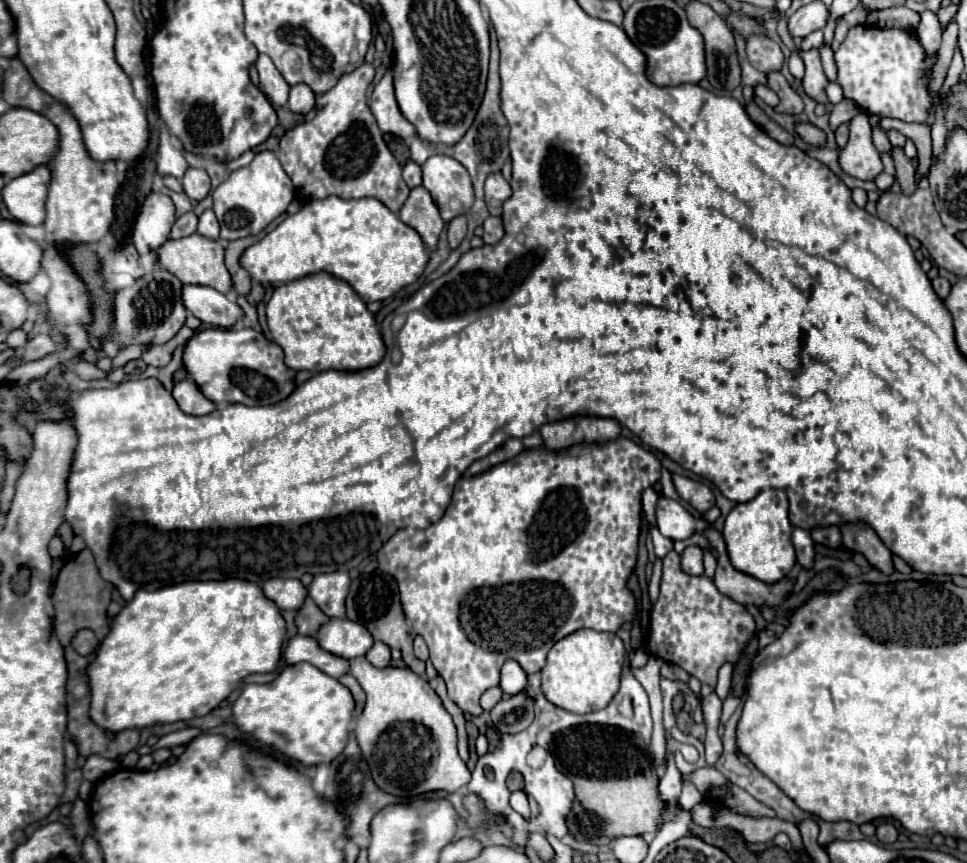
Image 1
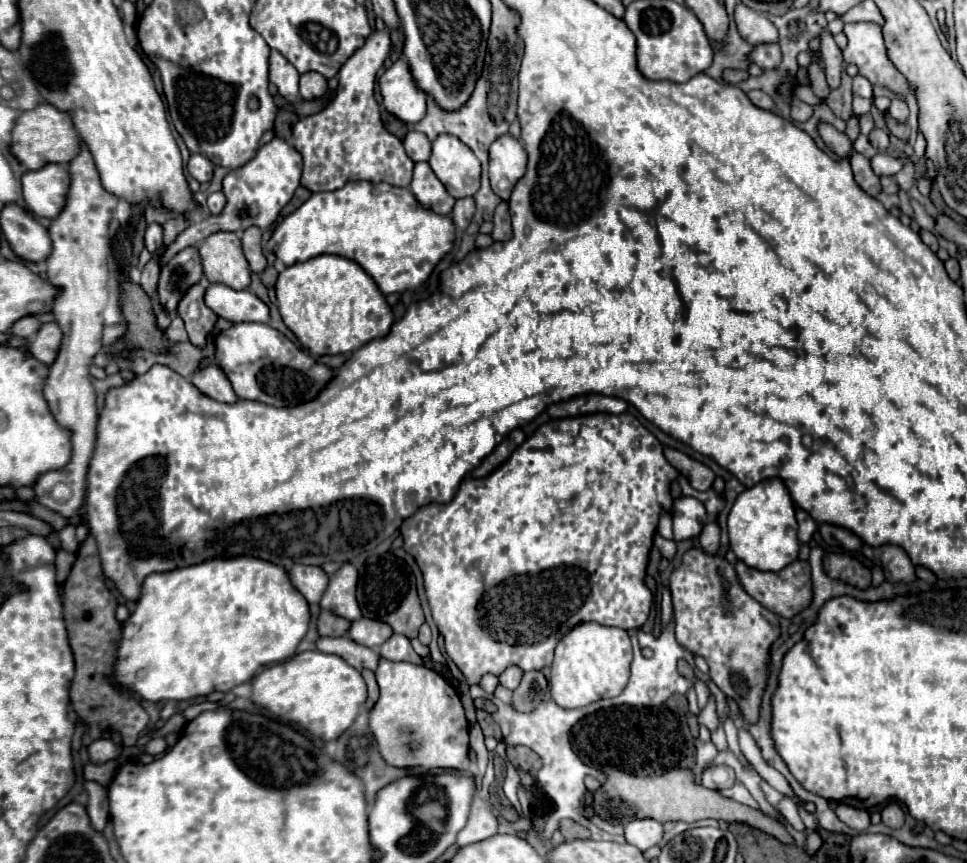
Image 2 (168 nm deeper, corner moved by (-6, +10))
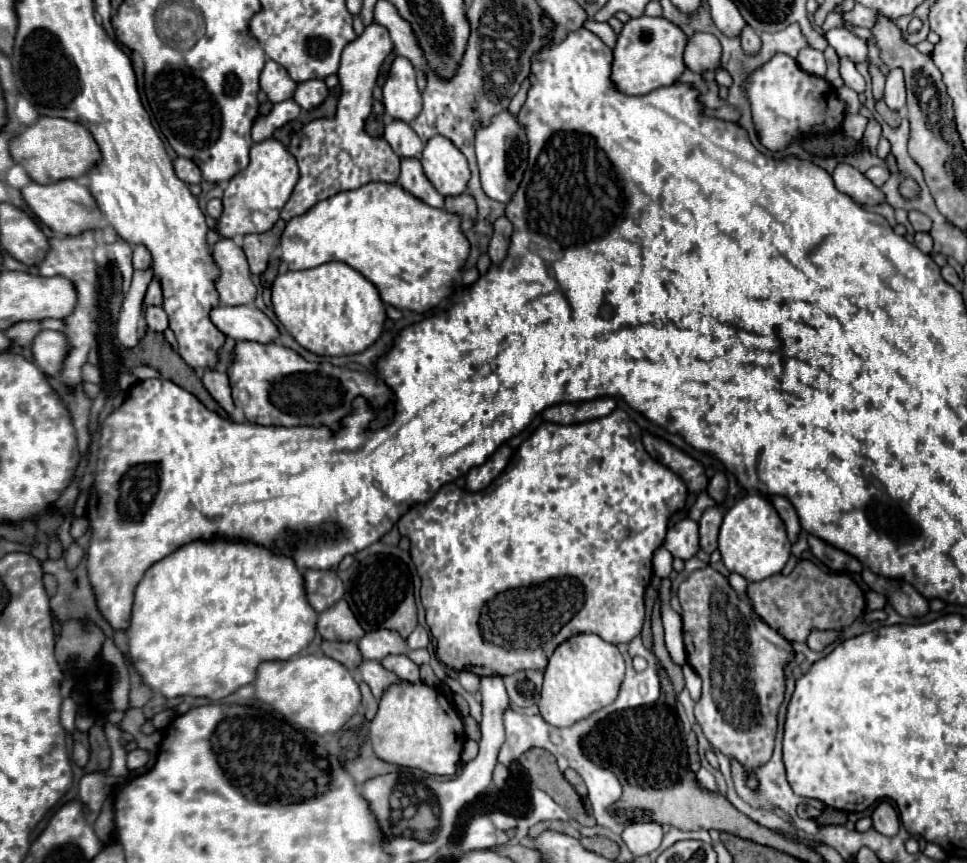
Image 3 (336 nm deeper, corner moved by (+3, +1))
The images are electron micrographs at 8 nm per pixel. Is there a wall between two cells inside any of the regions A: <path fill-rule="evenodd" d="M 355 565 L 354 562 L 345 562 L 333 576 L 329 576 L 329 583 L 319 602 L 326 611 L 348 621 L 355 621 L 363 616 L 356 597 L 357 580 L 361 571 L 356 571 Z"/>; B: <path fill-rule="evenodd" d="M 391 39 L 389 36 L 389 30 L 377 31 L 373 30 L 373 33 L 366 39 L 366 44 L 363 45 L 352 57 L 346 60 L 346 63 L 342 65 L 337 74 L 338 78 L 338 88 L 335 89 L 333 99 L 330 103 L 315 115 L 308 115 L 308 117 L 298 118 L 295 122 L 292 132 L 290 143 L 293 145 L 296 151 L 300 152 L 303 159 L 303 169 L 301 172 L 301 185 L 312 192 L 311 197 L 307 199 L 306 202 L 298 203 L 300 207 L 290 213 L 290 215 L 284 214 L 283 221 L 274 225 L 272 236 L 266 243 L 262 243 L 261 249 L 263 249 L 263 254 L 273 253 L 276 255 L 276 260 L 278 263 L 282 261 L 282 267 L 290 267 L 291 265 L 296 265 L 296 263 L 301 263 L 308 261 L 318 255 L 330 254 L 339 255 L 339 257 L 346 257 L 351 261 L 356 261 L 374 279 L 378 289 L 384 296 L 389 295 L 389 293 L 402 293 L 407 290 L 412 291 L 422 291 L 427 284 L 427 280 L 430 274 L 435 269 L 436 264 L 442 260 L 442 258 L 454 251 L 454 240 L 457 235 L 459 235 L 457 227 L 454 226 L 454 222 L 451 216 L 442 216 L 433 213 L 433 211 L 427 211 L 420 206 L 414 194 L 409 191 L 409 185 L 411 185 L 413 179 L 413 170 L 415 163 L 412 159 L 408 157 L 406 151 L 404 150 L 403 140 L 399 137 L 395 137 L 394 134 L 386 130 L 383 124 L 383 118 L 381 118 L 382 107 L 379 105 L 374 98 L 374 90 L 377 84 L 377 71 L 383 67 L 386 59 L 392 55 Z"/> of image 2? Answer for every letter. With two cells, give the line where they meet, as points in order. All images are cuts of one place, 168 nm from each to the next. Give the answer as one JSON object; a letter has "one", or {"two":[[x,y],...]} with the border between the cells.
{"A":"one","B":{"two":[[408,188],[395,186],[383,181],[349,180],[334,190],[312,193]]}}

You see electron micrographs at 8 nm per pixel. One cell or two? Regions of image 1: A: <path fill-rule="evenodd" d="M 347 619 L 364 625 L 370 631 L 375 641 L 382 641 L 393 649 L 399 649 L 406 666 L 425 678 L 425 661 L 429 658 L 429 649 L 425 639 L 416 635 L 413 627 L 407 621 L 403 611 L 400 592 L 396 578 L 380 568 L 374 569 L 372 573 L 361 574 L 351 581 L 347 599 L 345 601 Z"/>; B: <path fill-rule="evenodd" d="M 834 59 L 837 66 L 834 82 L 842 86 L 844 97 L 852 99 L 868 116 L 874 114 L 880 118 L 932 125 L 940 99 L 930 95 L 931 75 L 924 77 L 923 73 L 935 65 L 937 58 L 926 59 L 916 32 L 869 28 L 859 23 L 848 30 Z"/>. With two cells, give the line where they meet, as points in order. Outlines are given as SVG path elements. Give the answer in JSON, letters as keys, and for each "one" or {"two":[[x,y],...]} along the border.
{"A":{"two":[[416,635],[412,641],[412,652],[424,661]]},"B":"one"}

